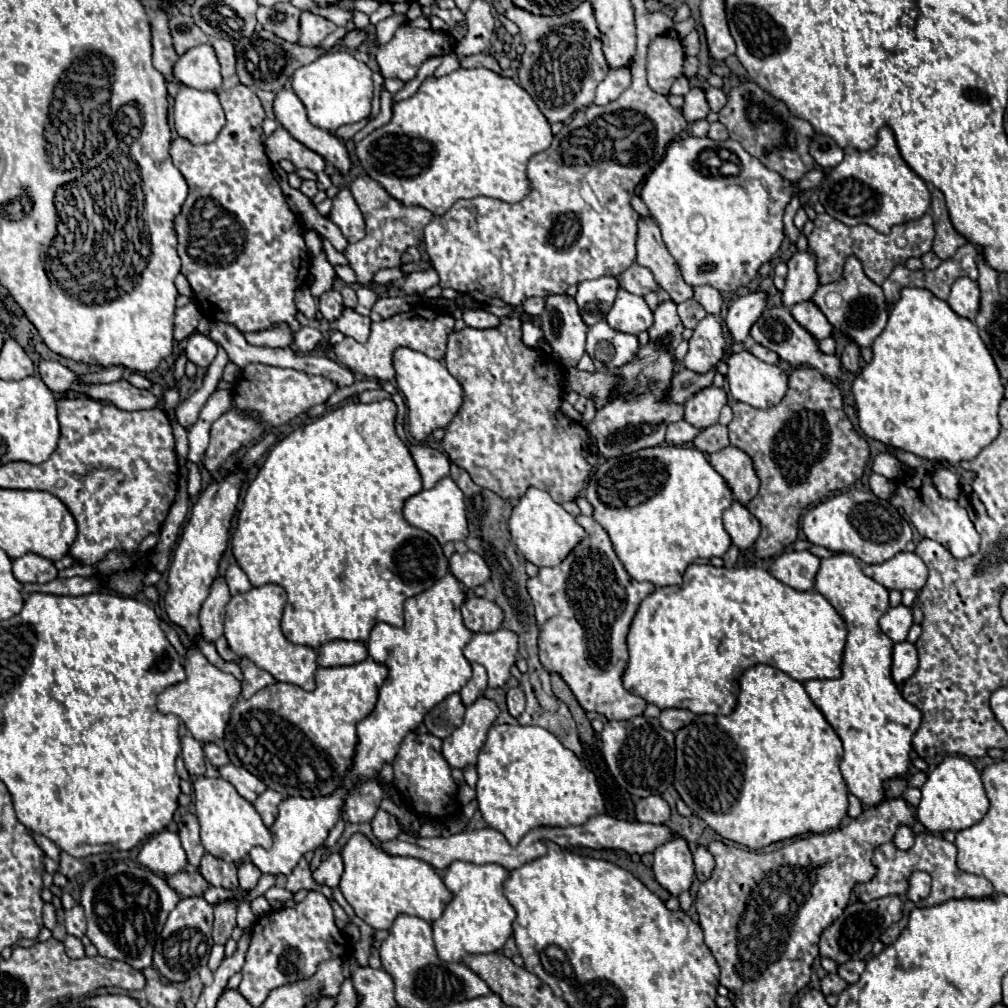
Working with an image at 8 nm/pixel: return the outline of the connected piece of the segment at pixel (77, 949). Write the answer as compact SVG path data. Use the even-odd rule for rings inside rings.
M66 936L64 946L66 946L66 954L68 954L70 958L84 958L84 946L82 946L80 938L76 938L76 936Z

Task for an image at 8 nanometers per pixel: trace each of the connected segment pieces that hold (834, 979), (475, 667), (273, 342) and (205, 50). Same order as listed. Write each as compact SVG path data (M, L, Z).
M826 974L822 978L822 992L828 994L840 994L846 988L846 982L838 974Z
M472 664L472 678L468 680L468 684L460 690L462 702L464 706L470 706L472 702L476 702L484 690L488 688L488 678L486 678L486 670L480 664Z
M282 324L270 330L254 332L254 334L244 334L246 342L252 346L266 346L266 348L286 348L292 342L292 330Z
M202 44L184 52L176 60L172 68L172 76L176 82L196 88L196 90L216 92L222 86L220 64L210 44Z

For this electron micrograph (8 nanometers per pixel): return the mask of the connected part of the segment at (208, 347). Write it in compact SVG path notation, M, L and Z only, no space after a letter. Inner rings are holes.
M196 334L188 340L188 346L184 350L184 354L188 356L188 360L192 360L196 366L202 366L202 368L208 368L214 360L218 352L218 346L216 342L212 342L208 336L204 334Z

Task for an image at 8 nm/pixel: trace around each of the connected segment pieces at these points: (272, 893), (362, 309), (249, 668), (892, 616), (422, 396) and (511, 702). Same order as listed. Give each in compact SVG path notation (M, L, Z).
M275 885L272 888L270 888L264 895L264 897L273 897L274 901L287 901L290 899L293 899L294 894L286 890L285 888Z
M358 286L358 288L356 288L356 294L358 294L358 304L356 304L354 310L356 310L358 314L362 314L362 316L370 316L370 310L372 310L374 302L378 300L376 292L370 290L368 286Z
M242 658L240 668L242 668L242 674L244 674L244 680L242 680L242 696L244 698L250 698L252 694L262 690L264 686L270 686L270 684L276 682L266 670L260 670L248 658Z
M896 606L890 608L882 618L880 618L880 628L882 632L892 640L892 642L904 642L908 636L908 630L912 626L912 610L906 606Z
M398 348L392 356L396 370L396 384L402 390L408 406L408 426L416 440L424 440L436 428L446 428L462 404L462 388L458 380L446 370L442 360L432 360L422 352L410 348Z
M510 688L508 694L506 694L506 702L508 702L508 712L510 712L510 716L518 718L518 716L524 712L526 700L524 700L524 692L522 692L520 688Z

